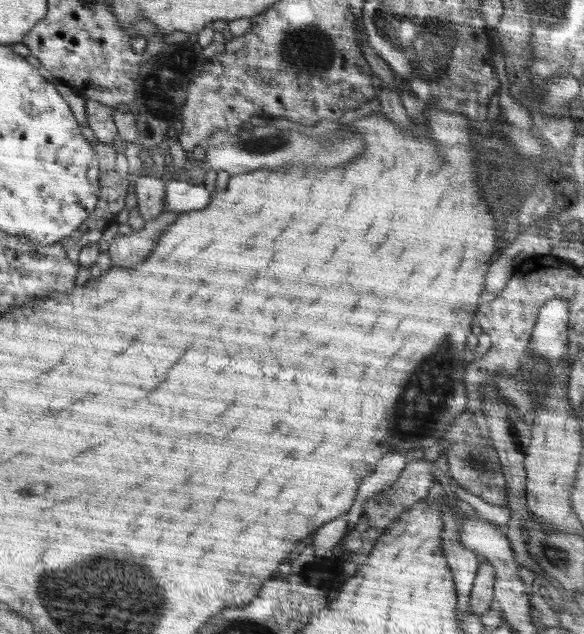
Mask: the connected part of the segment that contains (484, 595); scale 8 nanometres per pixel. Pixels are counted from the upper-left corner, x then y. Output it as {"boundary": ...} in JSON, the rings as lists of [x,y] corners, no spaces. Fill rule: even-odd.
{"boundary":[[[487,561],[480,563],[470,593],[470,608],[475,615],[483,615],[495,602],[495,583],[494,567]]]}

